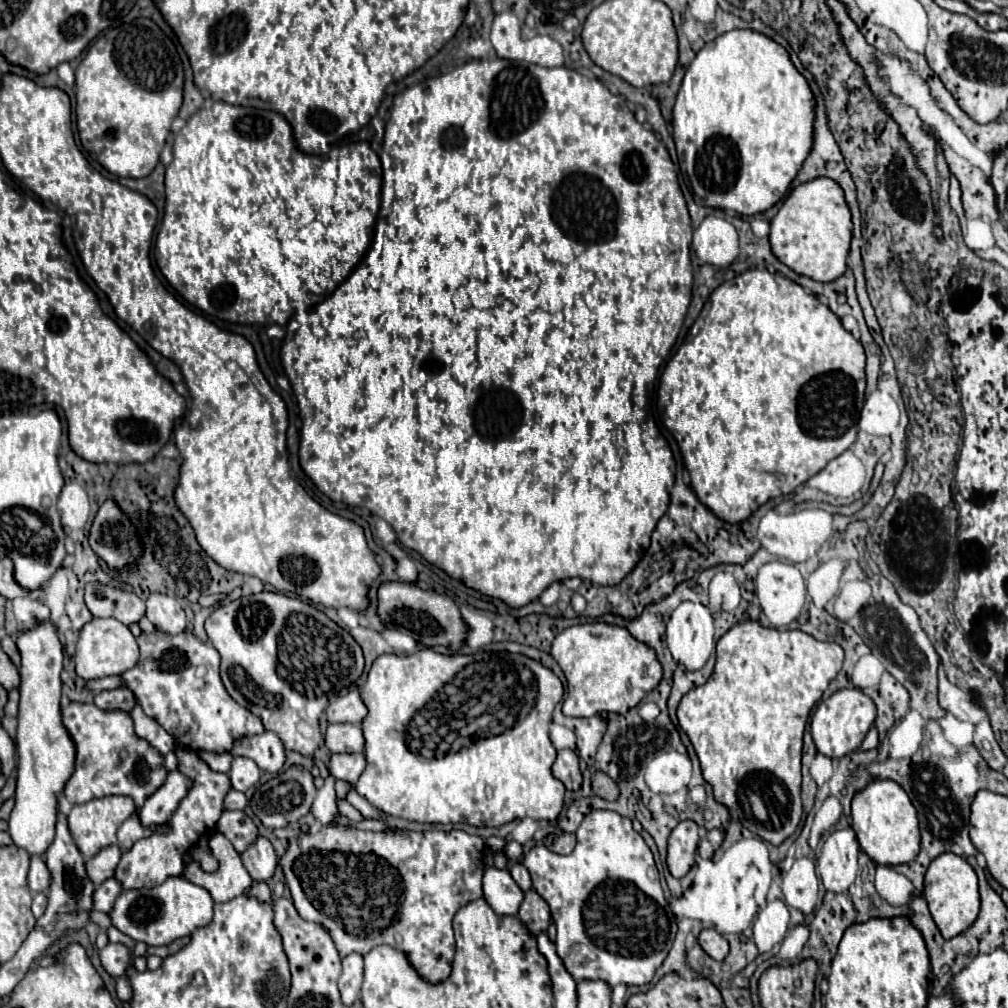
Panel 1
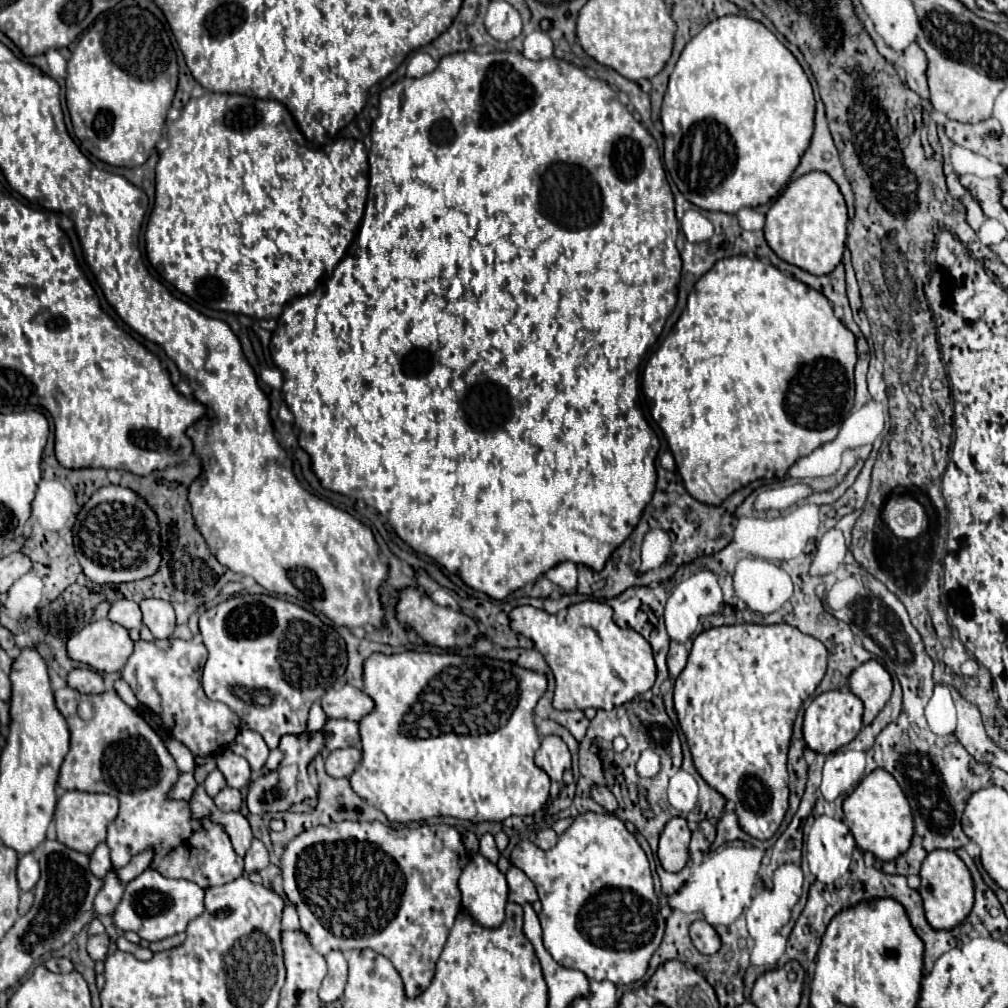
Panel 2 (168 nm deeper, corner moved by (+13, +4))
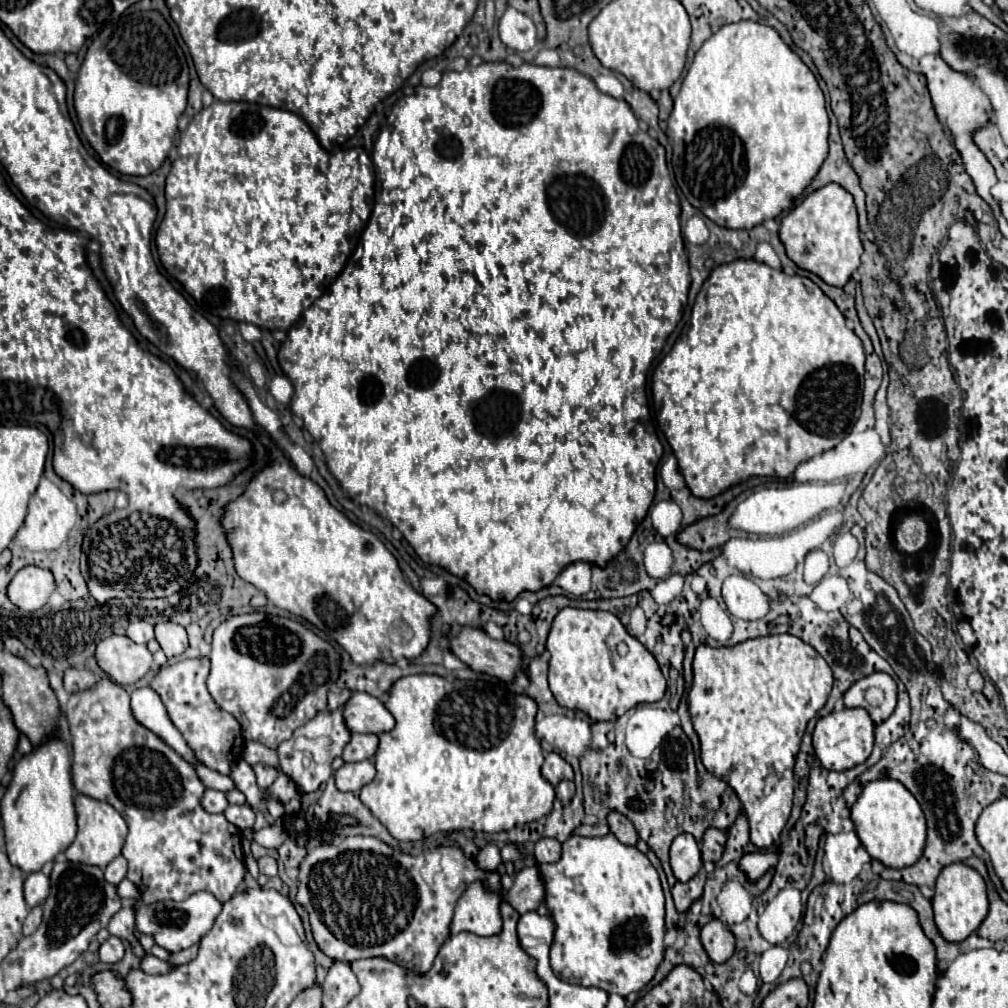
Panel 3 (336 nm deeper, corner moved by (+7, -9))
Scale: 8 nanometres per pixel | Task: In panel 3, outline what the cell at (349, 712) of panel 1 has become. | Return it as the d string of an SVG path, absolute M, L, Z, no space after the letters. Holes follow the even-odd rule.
M353 693L345 705L345 721L353 733L387 733L395 727L387 707L369 693Z

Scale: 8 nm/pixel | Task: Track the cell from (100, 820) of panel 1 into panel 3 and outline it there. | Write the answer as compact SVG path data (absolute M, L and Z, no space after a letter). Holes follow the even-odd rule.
M77 795L75 797L75 809L77 809L77 819L79 819L79 829L75 841L67 847L65 855L73 863L85 863L85 865L95 865L99 869L105 869L115 857L121 855L125 837L127 837L127 823L117 813L109 803L97 801L87 795Z

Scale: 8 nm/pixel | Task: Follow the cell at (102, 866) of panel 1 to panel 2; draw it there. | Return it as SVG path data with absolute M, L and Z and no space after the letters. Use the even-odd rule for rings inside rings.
M101 842L95 852L89 854L89 870L93 876L103 878L111 870L111 860L109 860L109 848L105 842Z

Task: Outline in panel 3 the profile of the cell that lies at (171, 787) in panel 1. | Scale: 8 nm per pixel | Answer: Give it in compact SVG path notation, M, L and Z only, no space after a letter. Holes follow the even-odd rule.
M207 789L201 803L203 803L205 811L209 811L209 813L223 813L229 807L227 795L223 791L215 791L215 789Z

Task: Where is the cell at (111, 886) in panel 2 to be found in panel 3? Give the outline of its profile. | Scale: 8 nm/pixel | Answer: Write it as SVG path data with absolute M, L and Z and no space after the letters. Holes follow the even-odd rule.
M127 905L117 915L113 915L107 929L109 929L111 935L117 935L121 939L129 939L135 931L135 911L133 911L133 907Z

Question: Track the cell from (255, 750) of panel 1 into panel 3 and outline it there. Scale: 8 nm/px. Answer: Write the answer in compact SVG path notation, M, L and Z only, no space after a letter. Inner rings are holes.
M255 765L253 767L255 775L257 775L257 783L259 783L259 789L267 789L269 785L273 785L273 781L277 779L277 769L275 767L269 767L269 765Z

